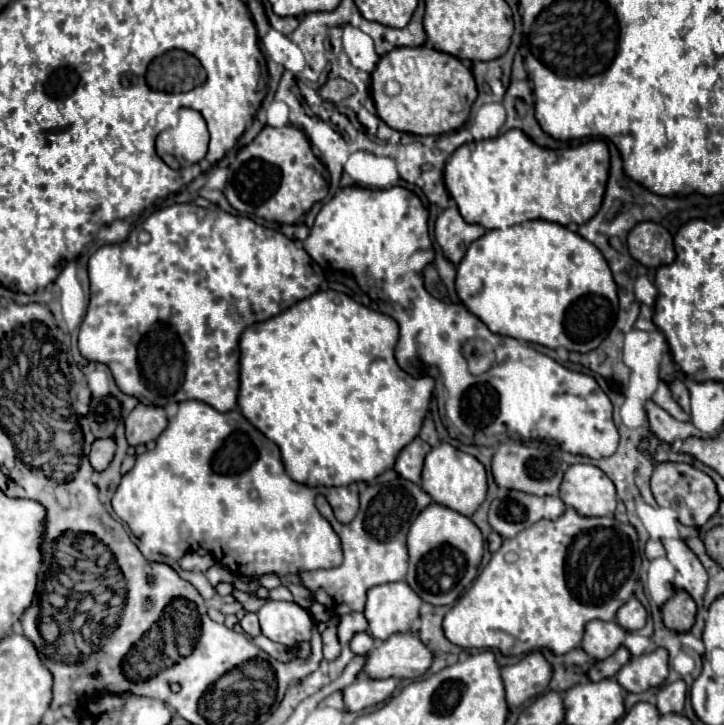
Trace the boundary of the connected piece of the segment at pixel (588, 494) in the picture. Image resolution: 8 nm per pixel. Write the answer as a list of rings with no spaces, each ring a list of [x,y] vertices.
[[[571,465],[559,487],[559,499],[581,517],[605,517],[615,511],[613,481],[595,465]]]

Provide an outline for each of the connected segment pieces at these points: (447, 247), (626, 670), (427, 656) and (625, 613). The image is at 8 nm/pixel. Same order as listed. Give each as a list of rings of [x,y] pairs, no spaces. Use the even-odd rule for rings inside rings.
[[[457,207],[445,209],[439,215],[437,223],[435,223],[435,239],[437,239],[439,247],[443,249],[443,255],[453,265],[457,265],[463,259],[467,247],[475,239],[479,239],[483,233],[485,233],[483,227],[465,223],[463,217],[459,215],[459,209]]]
[[[657,649],[653,653],[633,657],[617,673],[617,683],[629,693],[643,693],[649,687],[663,685],[667,677],[667,651]]]
[[[395,633],[367,653],[361,675],[369,679],[415,679],[429,669],[431,661],[433,655],[419,643],[417,633]]]
[[[631,597],[627,603],[623,603],[623,607],[619,607],[615,621],[627,631],[639,631],[645,627],[647,611],[635,597]]]

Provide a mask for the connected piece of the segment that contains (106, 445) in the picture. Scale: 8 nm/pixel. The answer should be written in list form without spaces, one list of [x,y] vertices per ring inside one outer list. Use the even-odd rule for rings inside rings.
[[[95,439],[89,453],[89,463],[95,471],[105,471],[115,455],[115,441],[113,439]]]

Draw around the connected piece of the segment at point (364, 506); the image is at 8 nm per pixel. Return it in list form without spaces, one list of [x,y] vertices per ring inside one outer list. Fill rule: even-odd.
[[[399,479],[397,487],[369,485],[361,491],[361,509],[349,527],[335,525],[335,533],[343,545],[343,563],[333,569],[301,571],[297,573],[303,587],[311,593],[313,601],[321,603],[331,615],[345,615],[363,611],[367,589],[391,581],[405,579],[407,573],[407,547],[405,537],[411,521],[433,501],[419,485]]]

